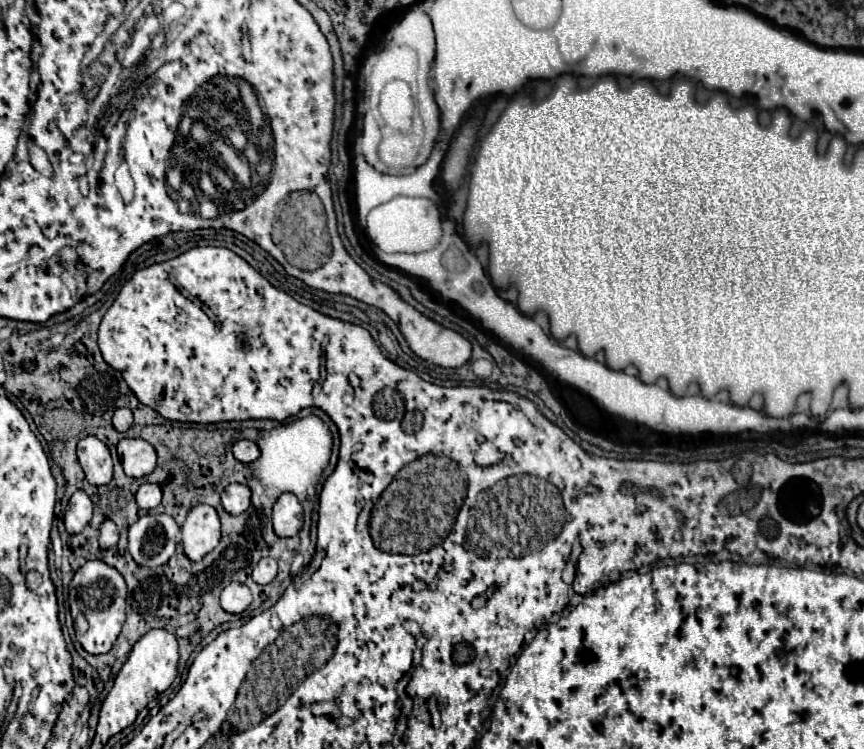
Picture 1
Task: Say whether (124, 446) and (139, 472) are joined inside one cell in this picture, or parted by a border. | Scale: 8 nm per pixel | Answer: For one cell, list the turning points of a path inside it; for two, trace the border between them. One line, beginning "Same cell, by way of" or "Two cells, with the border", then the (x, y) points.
Same cell, by way of (130, 460)

